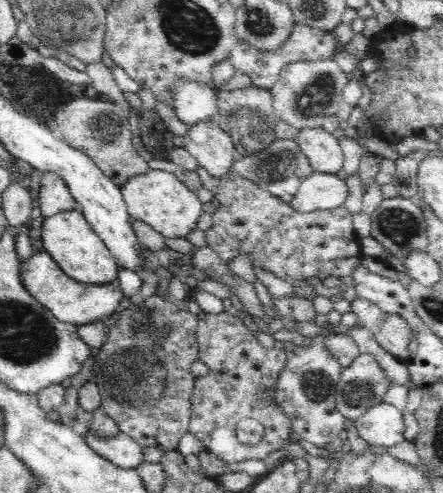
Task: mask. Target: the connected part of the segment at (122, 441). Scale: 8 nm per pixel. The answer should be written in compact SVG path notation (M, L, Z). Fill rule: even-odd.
M88 431L85 434L86 443L100 457L112 462L122 469L136 470L138 465L144 461L144 447L130 438L122 431L116 433L113 437L98 437L94 431Z

